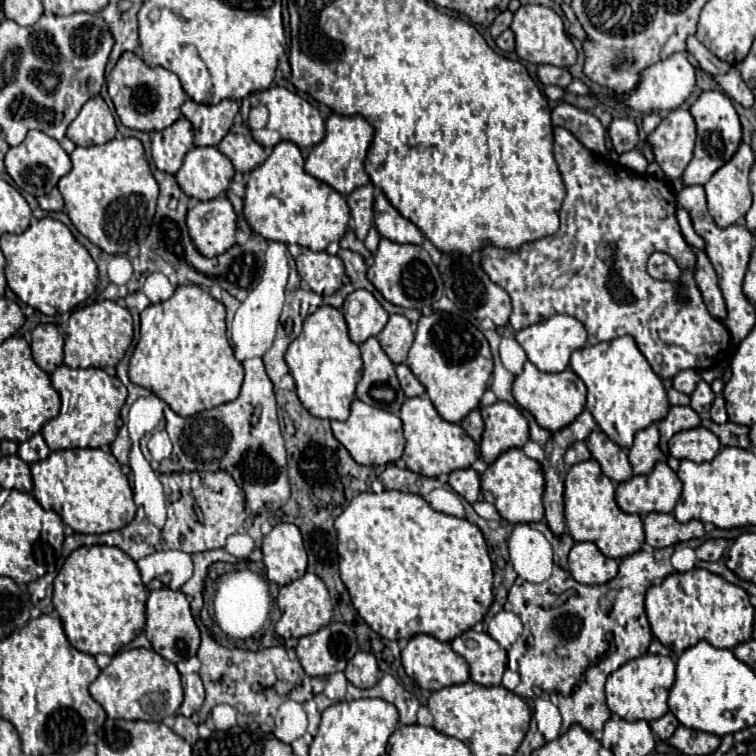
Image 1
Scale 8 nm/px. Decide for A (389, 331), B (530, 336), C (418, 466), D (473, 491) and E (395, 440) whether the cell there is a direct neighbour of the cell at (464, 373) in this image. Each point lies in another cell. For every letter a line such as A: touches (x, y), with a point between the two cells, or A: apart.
A: touches (412, 343)
B: apart
C: touches (438, 412)
D: apart
E: apart

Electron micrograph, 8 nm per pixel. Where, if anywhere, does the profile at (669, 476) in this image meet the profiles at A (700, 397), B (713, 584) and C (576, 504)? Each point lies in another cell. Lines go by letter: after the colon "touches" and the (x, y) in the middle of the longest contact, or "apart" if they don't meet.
A: apart
B: apart
C: touches (620, 508)

